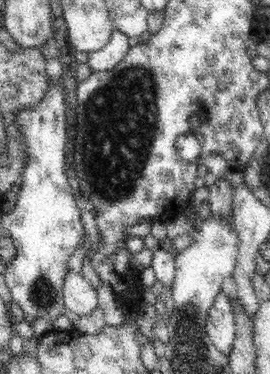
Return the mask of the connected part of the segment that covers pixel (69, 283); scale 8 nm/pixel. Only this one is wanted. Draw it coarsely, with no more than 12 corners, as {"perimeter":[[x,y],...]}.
{"perimeter":[[68,270],[63,284],[65,310],[89,315],[97,293],[80,272]]}

